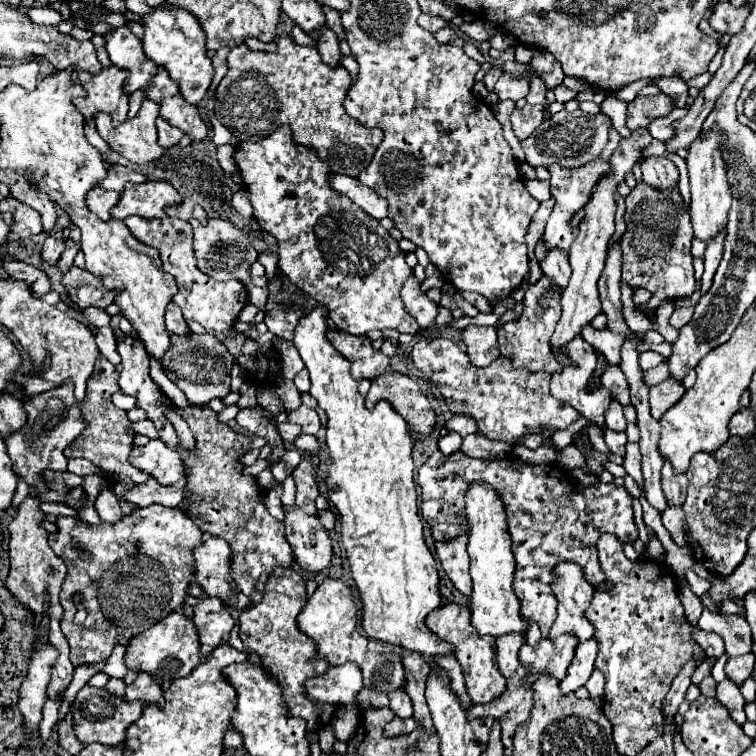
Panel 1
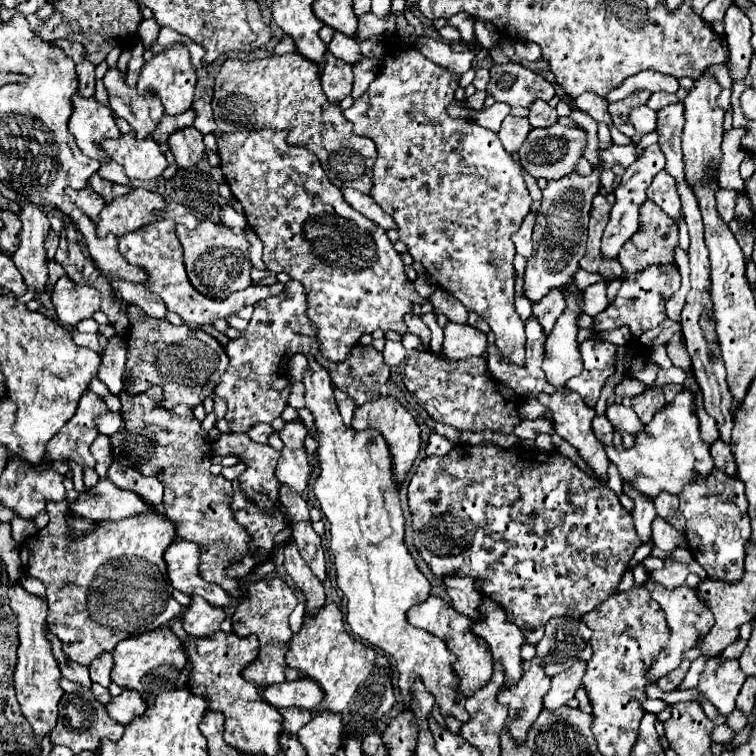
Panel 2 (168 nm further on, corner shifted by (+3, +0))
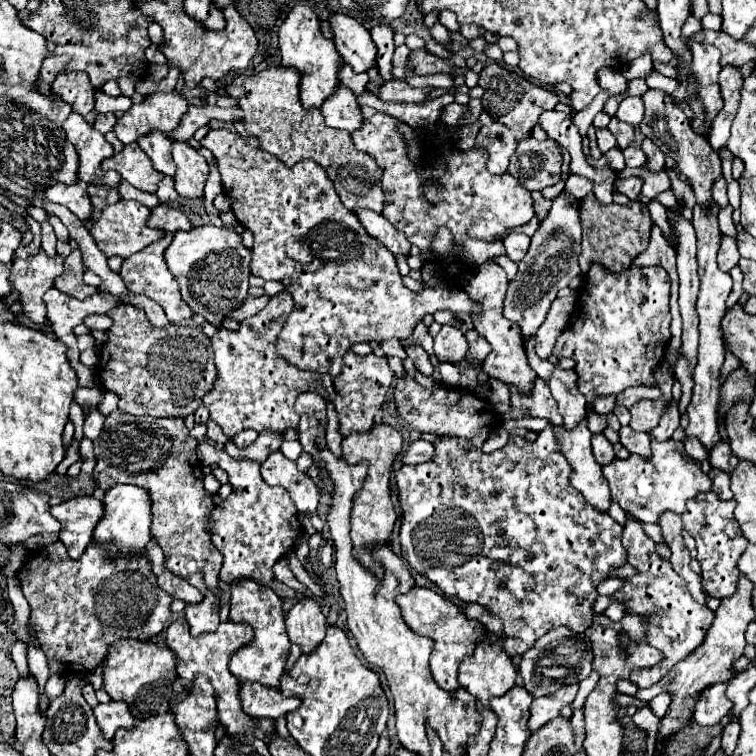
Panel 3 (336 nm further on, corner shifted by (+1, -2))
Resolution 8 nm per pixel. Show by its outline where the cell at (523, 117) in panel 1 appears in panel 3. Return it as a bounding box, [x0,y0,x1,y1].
[474,123,516,175]

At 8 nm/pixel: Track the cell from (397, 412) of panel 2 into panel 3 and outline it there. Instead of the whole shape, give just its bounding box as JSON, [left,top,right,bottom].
[342,425,402,577]

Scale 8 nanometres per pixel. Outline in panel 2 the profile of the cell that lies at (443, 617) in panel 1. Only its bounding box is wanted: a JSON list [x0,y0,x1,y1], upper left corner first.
[408,595,494,697]

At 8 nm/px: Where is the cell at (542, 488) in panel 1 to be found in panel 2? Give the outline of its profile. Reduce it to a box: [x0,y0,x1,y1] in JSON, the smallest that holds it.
[408,443,642,645]

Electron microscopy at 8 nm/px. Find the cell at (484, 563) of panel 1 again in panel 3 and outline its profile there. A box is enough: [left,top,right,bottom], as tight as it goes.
[458,637,518,707]

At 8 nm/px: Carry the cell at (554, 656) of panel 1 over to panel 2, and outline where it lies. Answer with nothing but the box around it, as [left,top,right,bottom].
[498,657,552,743]

